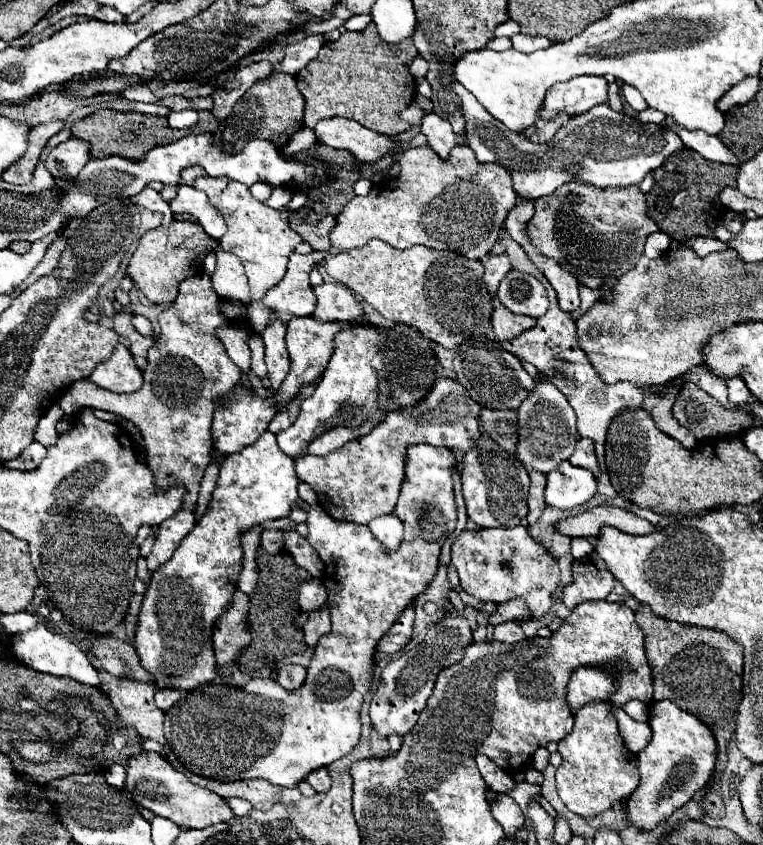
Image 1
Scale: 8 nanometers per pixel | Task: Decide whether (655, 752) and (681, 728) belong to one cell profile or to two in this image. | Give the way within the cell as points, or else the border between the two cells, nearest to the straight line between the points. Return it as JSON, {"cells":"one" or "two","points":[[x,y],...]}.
{"cells":"one","points":[[668,736]]}

